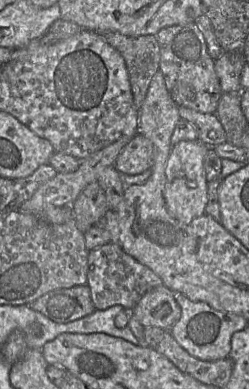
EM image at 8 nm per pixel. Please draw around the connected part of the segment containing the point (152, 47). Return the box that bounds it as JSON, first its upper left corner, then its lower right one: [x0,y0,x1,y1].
[95,31,160,109]

